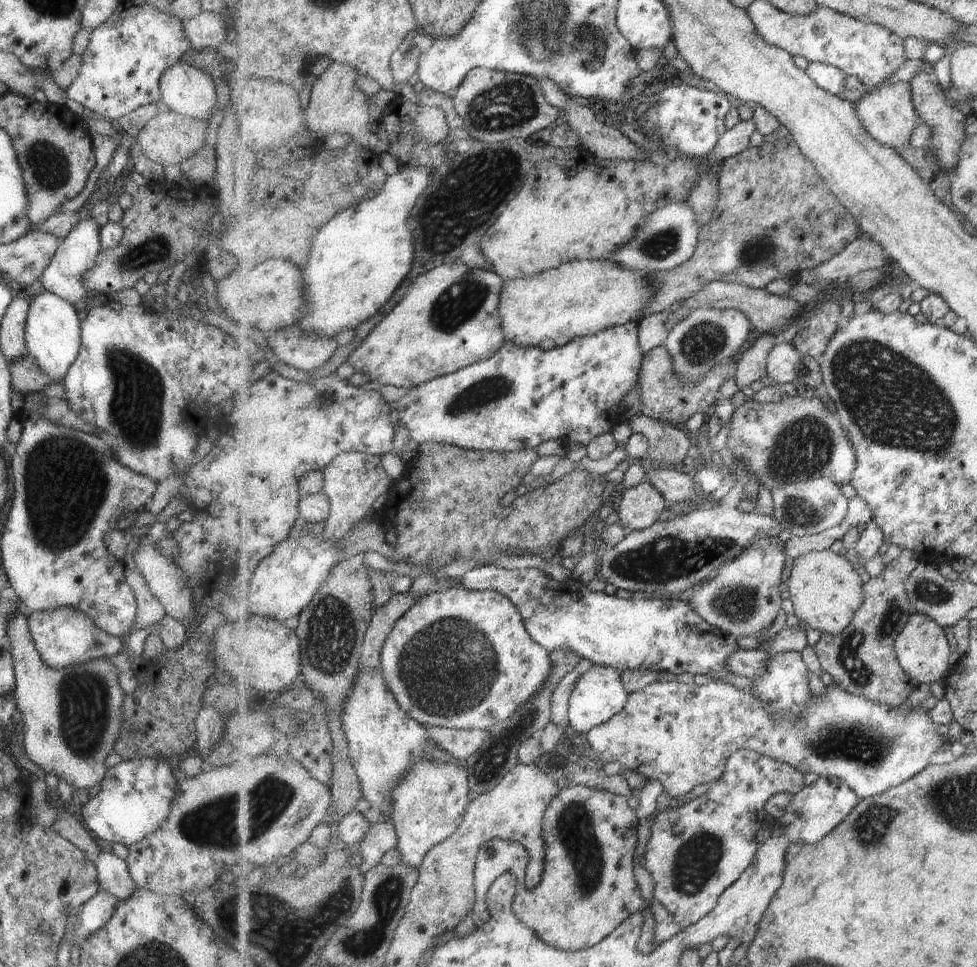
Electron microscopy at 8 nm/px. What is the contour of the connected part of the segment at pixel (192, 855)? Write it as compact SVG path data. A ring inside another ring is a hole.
M287 751L279 755L261 755L260 757L252 757L249 761L235 761L226 767L205 768L201 773L192 777L177 778L177 790L174 792L171 799L169 814L158 825L158 829L152 832L149 836L138 840L136 843L131 843L127 848L128 856L125 857L125 862L128 868L128 873L137 889L153 891L157 894L164 895L179 895L185 890L199 892L210 884L215 884L219 880L221 873L225 873L234 864L251 863L267 869L276 869L280 864L285 863L290 859L291 854L296 851L302 844L310 840L312 832L323 823L327 818L327 813L330 812L332 806L331 789L323 784L320 780L312 775L298 760L295 760Z

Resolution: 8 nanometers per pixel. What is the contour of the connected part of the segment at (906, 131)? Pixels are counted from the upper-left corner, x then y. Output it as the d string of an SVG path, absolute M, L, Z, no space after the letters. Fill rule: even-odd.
M897 81L875 87L853 104L857 116L871 133L871 136L881 141L881 144L889 145L892 149L911 145L911 135L922 122L914 105L910 82Z

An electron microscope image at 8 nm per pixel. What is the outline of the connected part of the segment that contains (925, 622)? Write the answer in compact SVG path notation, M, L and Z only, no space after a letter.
M912 612L909 622L896 640L896 653L900 665L919 683L931 684L943 681L951 667L949 665L951 652L951 644L947 642L943 627L931 617L915 612Z

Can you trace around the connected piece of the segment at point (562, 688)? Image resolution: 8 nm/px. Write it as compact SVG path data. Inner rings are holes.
M581 659L581 662L577 665L577 668L573 672L567 673L565 678L558 684L556 691L552 698L552 722L556 726L564 728L563 734L566 728L570 726L570 720L568 719L568 710L570 707L570 698L573 689L576 687L577 679L582 677L587 671L592 669L595 665L593 662L587 659Z

